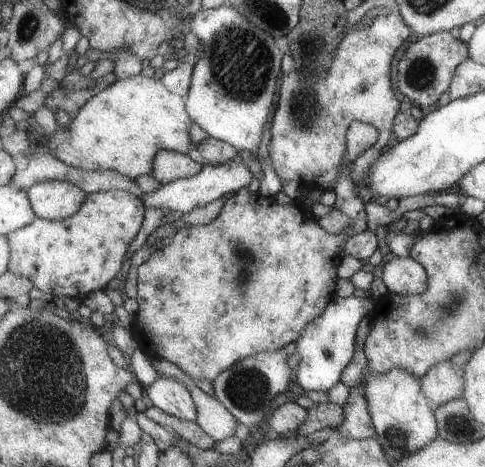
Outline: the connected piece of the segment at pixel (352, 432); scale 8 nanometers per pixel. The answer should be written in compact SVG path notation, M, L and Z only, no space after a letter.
M357 384L351 388L351 398L345 404L345 424L339 426L343 436L355 440L379 438L375 428L375 418L367 402L367 384Z

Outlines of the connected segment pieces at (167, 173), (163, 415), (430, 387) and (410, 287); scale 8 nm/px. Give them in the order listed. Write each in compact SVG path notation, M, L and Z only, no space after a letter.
M163 150L155 158L155 170L151 174L155 178L159 178L159 182L163 186L167 186L167 184L171 184L175 180L195 178L197 174L201 174L201 170L203 170L203 164L195 162L191 156L171 152L171 150Z
M153 406L153 408L147 408L147 412L143 412L143 414L147 414L151 420L155 420L155 422L159 422L161 426L169 428L169 430L175 432L179 438L183 438L183 440L189 442L189 444L195 444L195 446L201 448L201 450L213 450L213 446L215 446L215 442L217 442L213 436L209 436L209 434L201 428L199 422L181 420L181 418L171 416L171 414L167 414L165 410L155 408L155 406Z
M449 360L431 368L431 372L423 378L423 394L431 402L431 406L441 408L447 402L463 398L465 380L463 368L457 368Z
M395 256L389 262L379 262L379 274L391 294L415 296L429 286L427 270L411 256Z

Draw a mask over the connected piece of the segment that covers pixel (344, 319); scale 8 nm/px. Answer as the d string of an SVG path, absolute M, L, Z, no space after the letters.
M337 298L323 310L323 314L303 328L299 340L295 342L297 356L301 358L295 380L305 392L329 392L335 384L339 384L343 370L351 360L355 360L357 328L363 318L371 318L377 302L379 300L375 298Z

